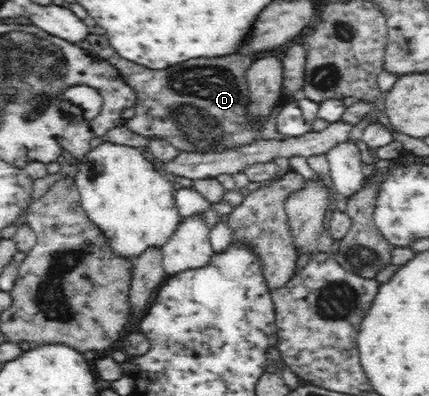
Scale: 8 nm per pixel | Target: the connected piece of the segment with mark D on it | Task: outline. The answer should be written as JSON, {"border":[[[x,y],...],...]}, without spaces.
{"border":[[[89,34],[87,36],[89,44],[95,56],[99,60],[111,63],[121,76],[125,78],[125,83],[135,91],[136,100],[133,105],[134,114],[129,119],[125,119],[125,126],[136,135],[166,140],[172,143],[180,151],[200,153],[200,152],[220,152],[221,149],[237,148],[237,146],[251,144],[255,141],[255,132],[245,126],[245,120],[241,114],[247,114],[249,106],[249,90],[247,83],[247,70],[252,65],[253,60],[245,54],[235,54],[227,58],[215,58],[215,60],[189,60],[181,62],[177,66],[171,66],[167,70],[153,70],[146,66],[135,64],[124,60],[117,54],[110,45],[106,35]]]}

